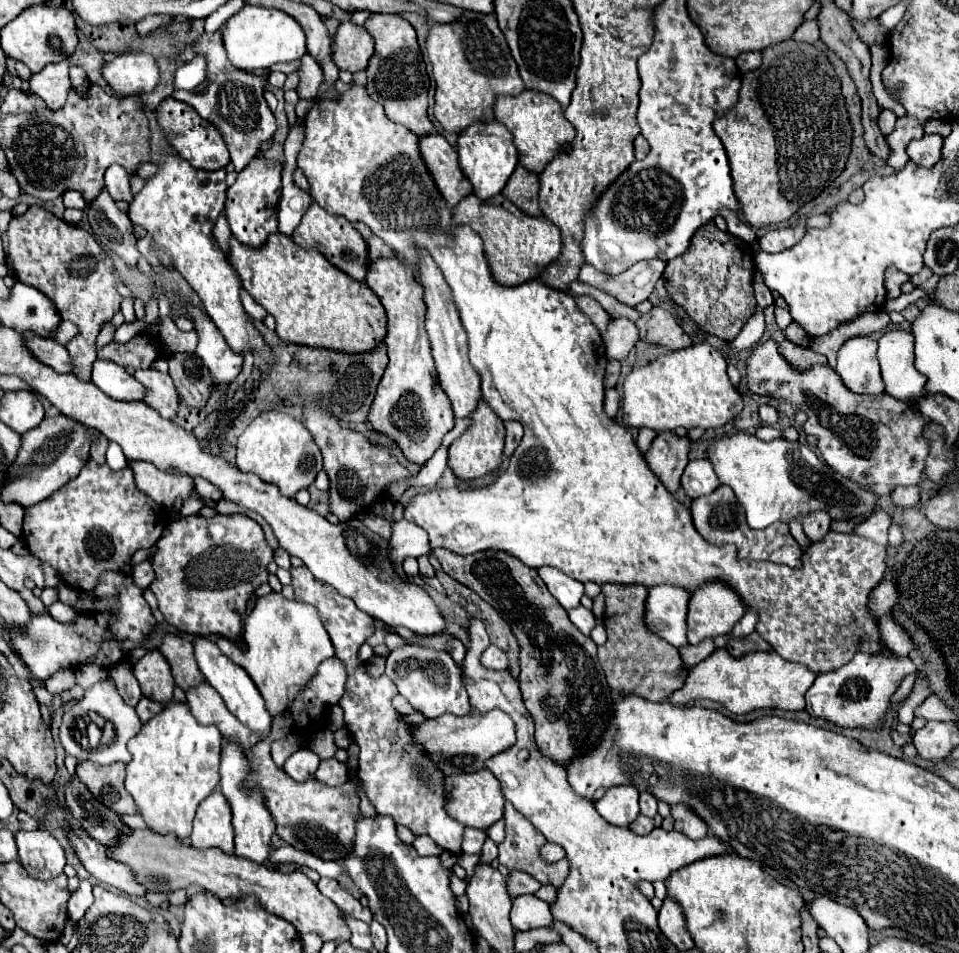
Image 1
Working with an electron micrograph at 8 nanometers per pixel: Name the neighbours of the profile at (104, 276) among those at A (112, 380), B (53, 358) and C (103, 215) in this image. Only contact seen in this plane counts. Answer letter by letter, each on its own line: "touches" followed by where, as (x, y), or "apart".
A: touches (90, 368)
B: touches (70, 358)
C: touches (106, 250)

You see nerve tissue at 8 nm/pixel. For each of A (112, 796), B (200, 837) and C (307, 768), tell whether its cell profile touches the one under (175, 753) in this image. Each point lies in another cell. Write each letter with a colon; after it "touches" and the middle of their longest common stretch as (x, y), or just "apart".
A: touches (128, 791)
B: touches (197, 808)
C: apart

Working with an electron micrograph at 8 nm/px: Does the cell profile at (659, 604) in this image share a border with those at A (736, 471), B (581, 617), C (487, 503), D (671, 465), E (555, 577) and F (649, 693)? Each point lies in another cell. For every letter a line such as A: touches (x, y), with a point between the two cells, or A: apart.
A: apart
B: apart
C: touches (672, 585)
D: apart
E: apart
F: touches (649, 630)

